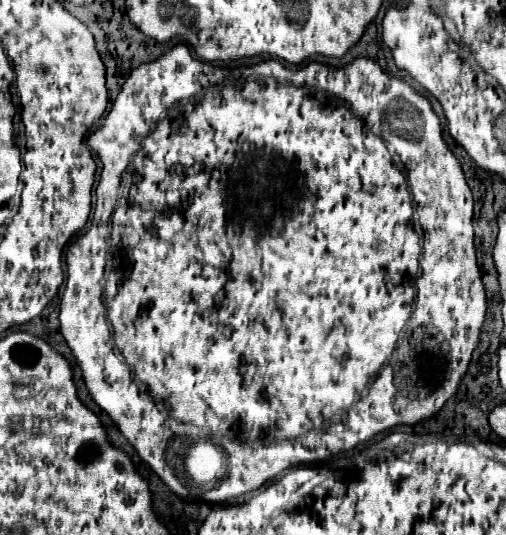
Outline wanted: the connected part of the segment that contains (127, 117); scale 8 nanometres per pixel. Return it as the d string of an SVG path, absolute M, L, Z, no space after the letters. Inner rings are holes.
M178 44L178 46L174 46L170 52L166 52L162 58L158 58L158 60L154 60L152 64L148 62L148 64L142 64L140 68L136 68L132 74L130 74L130 78L124 82L124 86L122 86L122 90L120 90L120 94L118 94L118 98L116 98L116 102L112 104L112 110L110 110L110 114L106 116L106 122L104 122L104 126L100 128L100 130L96 130L90 138L88 138L88 146L98 154L98 158L102 160L102 171L100 174L98 186L96 188L96 196L98 196L98 200L96 200L96 212L94 212L94 226L92 226L92 232L96 232L94 236L92 236L92 240L94 242L88 242L88 244L70 244L68 246L68 250L66 250L66 290L64 290L64 296L62 296L62 304L60 304L60 332L62 332L62 336L64 336L64 340L66 340L66 344L70 346L70 350L72 350L72 356L76 358L76 362L78 362L78 366L80 366L80 370L82 371L83 379L85 385L92 397L92 400L112 418L112 422L116 424L116 428L122 432L122 436L134 446L134 450L138 452L138 456L156 472L156 474L160 474L162 478L166 478L166 484L172 488L172 464L168 464L168 458L166 458L166 452L168 452L168 444L170 442L176 442L174 438L176 438L176 420L180 420L180 424L204 424L204 422L200 422L200 414L232 414L232 436L214 436L214 442L218 442L218 446L220 446L220 442L222 442L222 446L226 446L226 442L228 442L228 456L230 456L230 464L228 464L228 486L226 486L226 494L230 496L230 494L246 494L246 492L252 492L252 490L256 490L256 484L262 484L264 480L268 480L268 478L272 478L272 476L276 476L278 472L282 472L282 470L286 470L288 466L299 465L299 464L316 464L319 462L324 462L324 460L328 460L330 456L334 456L334 454L338 454L338 452L346 452L346 450L352 450L356 444L362 444L362 442L368 442L372 436L376 436L376 434L380 434L380 432L386 432L386 430L390 430L390 428L394 428L394 426L398 426L398 424L416 424L416 422L420 422L420 420L426 420L426 418L430 418L432 414L436 414L442 406L444 406L444 402L450 398L450 396L454 396L454 392L456 392L456 388L458 388L458 384L460 384L460 380L462 380L462 376L464 376L464 372L466 372L466 368L468 368L468 362L470 362L470 356L472 356L472 352L474 352L474 348L478 346L478 340L480 340L480 328L482 328L482 324L484 324L484 316L486 316L486 294L484 294L484 286L482 286L482 274L480 274L480 268L478 268L478 262L476 262L476 246L474 246L474 228L472 228L472 216L474 216L474 202L472 202L472 192L470 192L470 186L466 184L466 178L464 178L464 172L462 172L462 168L460 168L460 162L456 160L456 156L450 152L450 148L448 148L448 144L444 142L444 138L442 138L442 126L440 126L440 120L438 120L438 116L434 114L434 110L432 110L432 106L430 106L430 102L424 98L424 96L420 96L418 92L414 92L406 82L402 82L400 78L394 78L394 76L390 76L390 74L386 74L386 72L382 72L382 68L378 66L378 64L374 64L372 60L368 60L368 58L356 58L352 64L348 64L346 68L330 68L330 66L324 66L324 64L310 64L310 66L306 66L306 68L302 68L302 70L286 70L278 60L266 60L266 62L260 62L258 66L252 66L252 68L244 68L244 72L242 74L236 74L236 70L228 70L228 68L220 68L220 84L208 84L208 88L204 88L204 92L200 92L200 96L194 96L192 100L186 100L186 102L180 102L180 100L184 100L184 96L192 96L192 84L184 84L184 80L178 80L178 72L198 72L198 68L204 68L206 64L202 64L202 62L198 62L194 56L192 56L192 52L188 50L188 46L184 46L184 44ZM356 118L360 118L364 124L366 124L366 128L368 130L372 130L374 134L378 134L378 120L380 120L380 128L382 128L382 132L380 132L380 136L372 136L372 132L364 132L364 124L360 124L360 120L356 120ZM388 148L394 152L394 158L398 158L400 162L402 162L402 166L404 166L404 170L406 170L406 180L408 180L408 184L406 184L406 180L404 180L404 170L400 170L394 162L392 162L392 156L388 156ZM110 220L112 220L112 240L118 240L118 248L124 252L124 258L122 256L118 256L116 258L116 262L120 264L118 268L114 268L114 266L108 266L108 272L106 272L106 284L102 286L102 278L104 278L104 270L106 270L106 248L108 248L108 230L110 230ZM418 268L422 270L420 272L420 278L414 282L414 272L418 272ZM102 290L104 290L104 294L106 294L106 308L108 308L108 318L110 318L110 322L112 322L112 330L114 330L114 340L112 340L112 330L110 330L110 322L108 322L108 318L106 318L106 308L104 308L104 302L102 302ZM130 368L132 368L132 374L136 376L136 380L142 384L142 388L144 388L144 395L140 395L139 386L135 383L135 380L132 380L132 374L130 374Z

